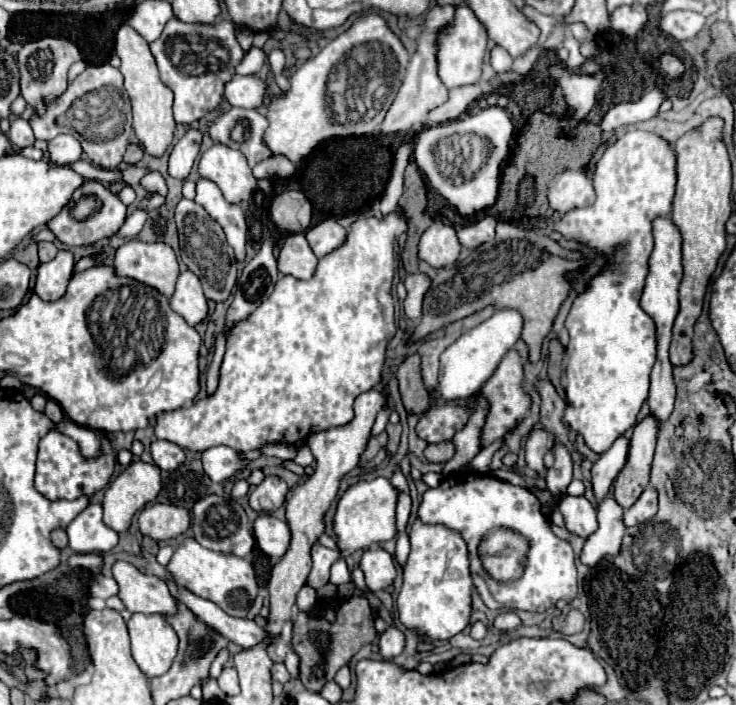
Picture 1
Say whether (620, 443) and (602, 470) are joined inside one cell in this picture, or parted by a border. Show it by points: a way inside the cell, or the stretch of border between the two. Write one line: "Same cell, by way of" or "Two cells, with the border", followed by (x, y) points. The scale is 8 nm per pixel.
Same cell, by way of (613, 457)

